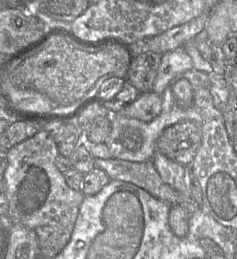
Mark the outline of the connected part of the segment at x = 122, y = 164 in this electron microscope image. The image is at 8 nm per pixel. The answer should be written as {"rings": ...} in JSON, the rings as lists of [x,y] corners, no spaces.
{"rings":[[[94,158],[94,167],[104,170],[110,180],[135,184],[170,205],[182,204],[189,214],[198,209],[191,197],[182,194],[162,180],[152,160],[134,162],[116,158]]]}

